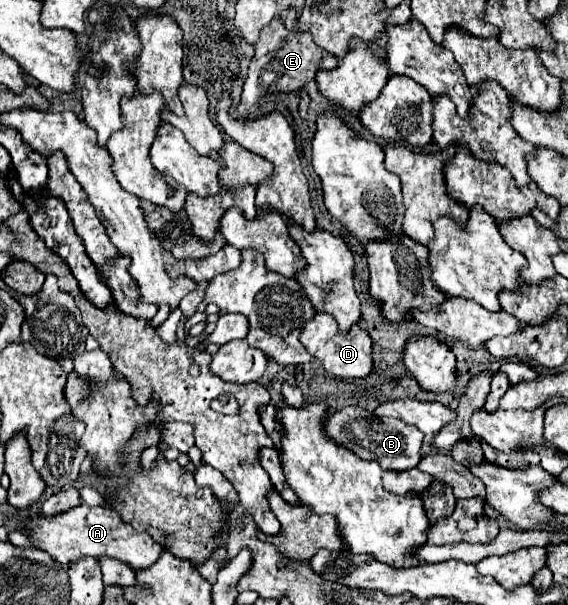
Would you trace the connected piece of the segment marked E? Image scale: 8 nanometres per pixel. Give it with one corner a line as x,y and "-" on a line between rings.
277,17
261,31
261,37
255,45
255,57
251,59
251,65
249,65
249,75
243,85
243,95
241,95
241,103
237,107
237,113
239,115
247,113
249,107
259,103
259,99
263,95
297,93
311,79
315,79
317,71
321,71
321,69
331,71
337,65
339,65
339,61
331,53
325,53
325,49
319,49
313,43
313,39
309,37
309,33
297,33
297,35
291,33
285,29
283,21

